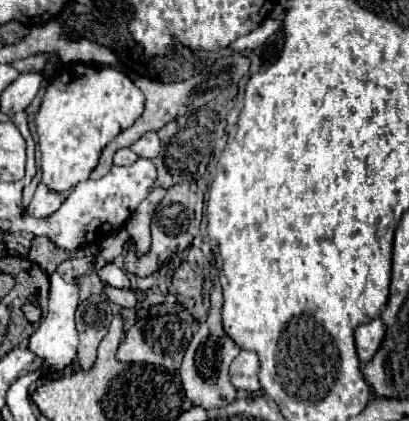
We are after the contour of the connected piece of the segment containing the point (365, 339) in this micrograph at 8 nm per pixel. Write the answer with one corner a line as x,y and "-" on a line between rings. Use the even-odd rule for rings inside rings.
380,318
370,320
368,324
362,324
356,328
354,336
356,336
356,350
360,356
360,362
368,362
378,352
384,334
386,334
386,326

